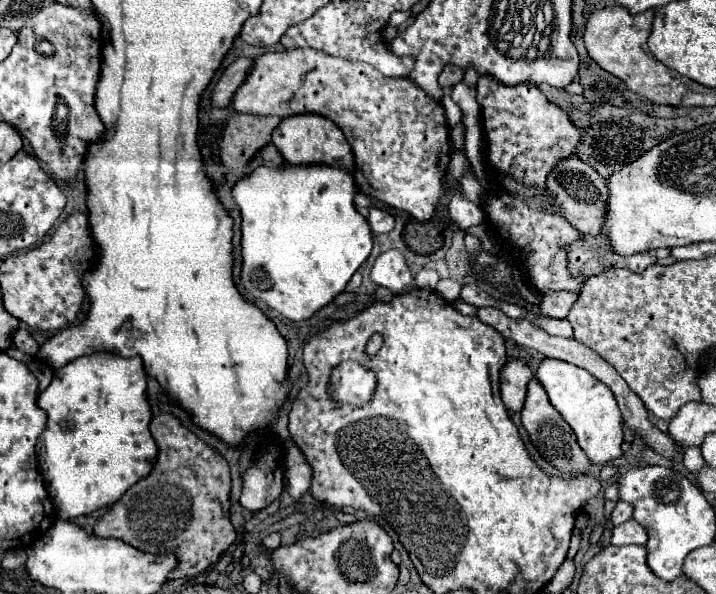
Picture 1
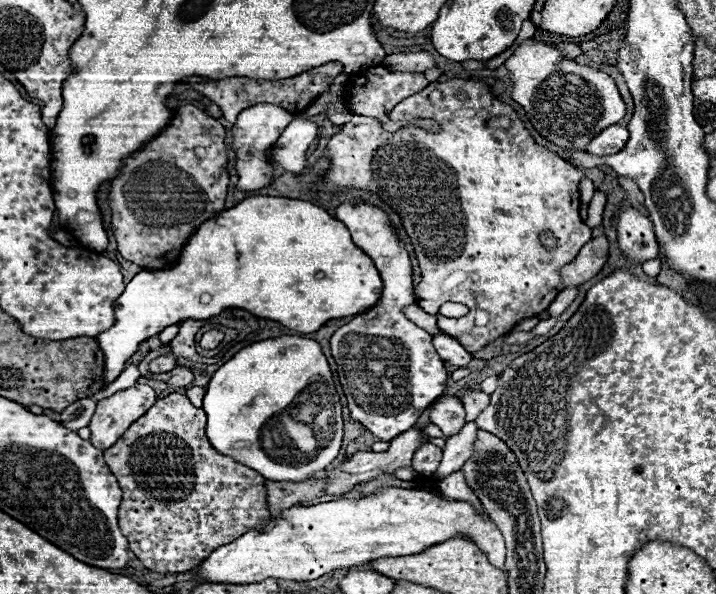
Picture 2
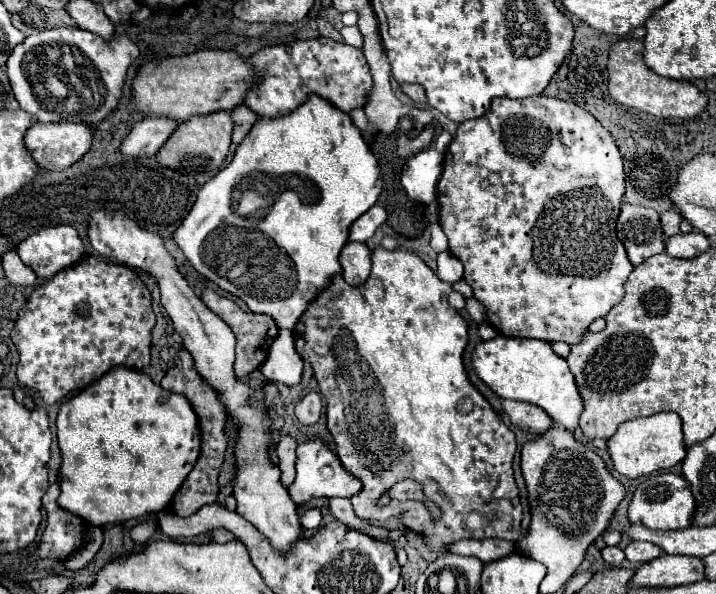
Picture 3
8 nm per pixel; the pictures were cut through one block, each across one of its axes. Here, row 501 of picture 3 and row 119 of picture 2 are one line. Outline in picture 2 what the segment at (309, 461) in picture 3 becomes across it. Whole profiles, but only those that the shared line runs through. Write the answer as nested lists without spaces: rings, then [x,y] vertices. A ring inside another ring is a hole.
[[[296,116],[294,122],[284,128],[280,138],[270,150],[272,162],[280,164],[288,172],[302,172],[306,166],[306,150],[318,134],[318,124],[310,122],[306,116]]]

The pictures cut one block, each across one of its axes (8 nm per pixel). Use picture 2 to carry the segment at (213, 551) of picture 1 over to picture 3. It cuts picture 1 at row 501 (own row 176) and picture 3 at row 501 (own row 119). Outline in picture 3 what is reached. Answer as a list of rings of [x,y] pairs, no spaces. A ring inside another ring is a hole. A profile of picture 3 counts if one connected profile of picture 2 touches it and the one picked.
[[[186,348],[180,350],[180,366],[174,366],[170,372],[166,372],[160,386],[170,390],[170,392],[184,394],[192,402],[192,406],[194,406],[194,410],[198,414],[198,420],[200,420],[200,428],[202,428],[200,458],[198,458],[194,470],[186,476],[180,490],[174,494],[174,502],[170,506],[174,514],[190,516],[198,508],[216,502],[216,496],[218,496],[218,472],[220,472],[220,466],[224,462],[224,454],[226,454],[226,448],[228,448],[228,434],[226,434],[228,412],[226,412],[226,408],[224,408],[224,404],[220,400],[220,392],[216,388],[212,388],[208,384],[208,380],[204,380],[198,374],[198,370],[194,366],[194,360],[192,360],[192,354]]]

